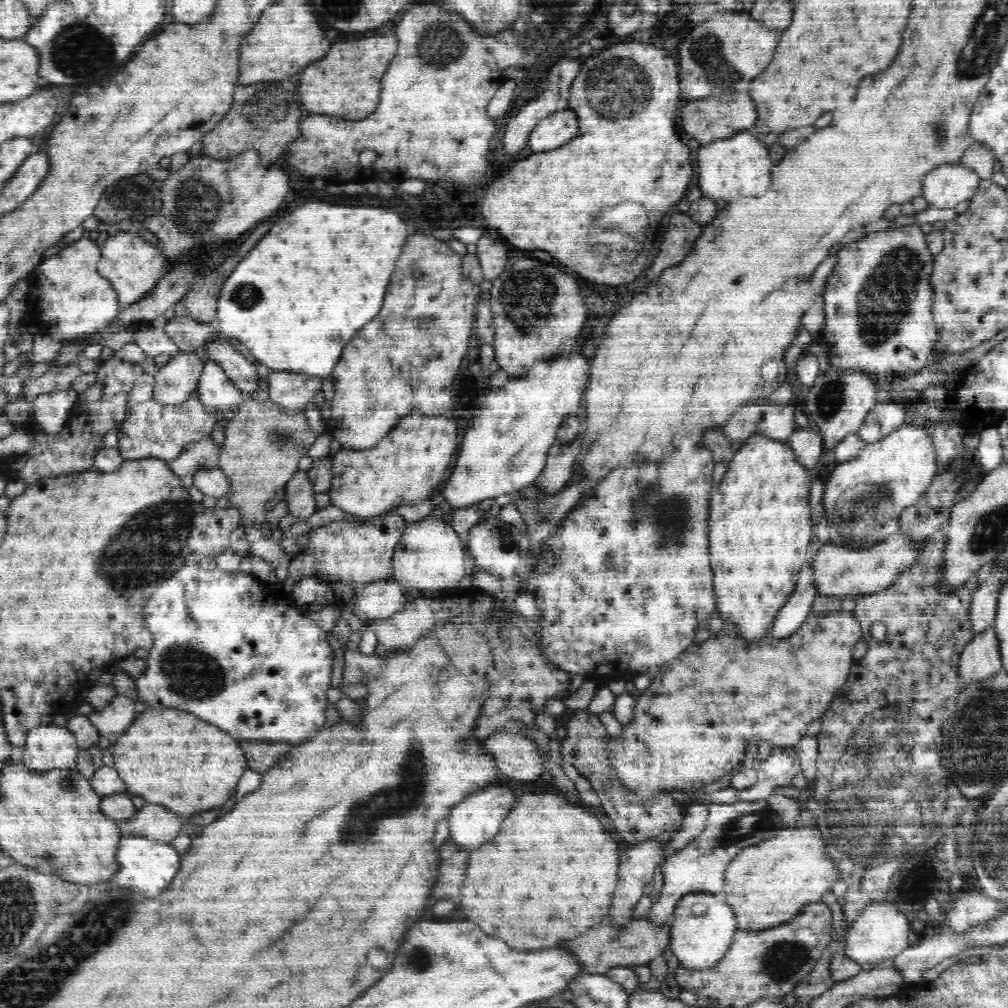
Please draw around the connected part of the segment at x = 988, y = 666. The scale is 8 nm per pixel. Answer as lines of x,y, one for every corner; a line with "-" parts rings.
991,623
983,632
976,633
964,647
960,660
960,677
964,680
962,689
971,681
992,677
1003,668
1000,639
994,626
996,623

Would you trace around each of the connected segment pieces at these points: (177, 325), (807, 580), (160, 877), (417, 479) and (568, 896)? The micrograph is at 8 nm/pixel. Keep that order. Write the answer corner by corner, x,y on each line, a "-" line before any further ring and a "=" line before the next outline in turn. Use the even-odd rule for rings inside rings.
186,315
174,316
166,322
164,330
176,343
180,353
194,354
202,344
218,334
219,324
217,320
212,324
198,324
=
807,561
799,572
792,594
774,617
769,634
776,639
787,639
794,634
812,613
812,602
818,595
813,570
=
135,834
122,836
121,846
117,850
120,872
108,881
116,887
135,889
142,896
160,896
160,892
172,884
172,878
176,876
182,855
178,854
168,841
153,840
150,837
=
406,415
392,432
370,450
341,448
332,461
330,504
345,513
367,520
391,513
398,506
413,505
430,496
444,480
448,464
458,448
456,420
442,416
=
524,793
519,799
522,804
517,804
518,808
514,807
514,812
510,812
510,816
506,816
500,834
496,838
492,838
488,844
484,844
482,848
478,848
476,852
470,853
470,860
468,860
468,870
466,870
466,878
462,882
462,912
464,912
465,919
474,924
478,924
480,929
488,936
496,939
504,940
510,948
517,951
534,951
542,948
542,944
556,944
560,940
570,940
570,938
578,938
582,932
586,932
588,928
600,924
602,916
608,914
610,910
610,902
612,902
612,892
616,890
618,884
618,864
621,850
618,849
618,842
614,842
608,832
604,830
602,822
588,810
578,808
570,802
566,802
558,793

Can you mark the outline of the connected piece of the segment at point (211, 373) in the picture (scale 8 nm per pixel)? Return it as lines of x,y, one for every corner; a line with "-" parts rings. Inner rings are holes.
206,359
204,365
204,371
196,382
196,387
206,407
225,409
230,404
239,405
245,401
244,393
236,388
236,385
213,360

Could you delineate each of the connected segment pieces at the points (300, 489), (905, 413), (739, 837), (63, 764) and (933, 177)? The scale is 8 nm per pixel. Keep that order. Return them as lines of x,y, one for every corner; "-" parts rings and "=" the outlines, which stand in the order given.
298,470
294,476
287,482
284,488
284,498
289,508
289,513
297,521
308,520
317,512
316,499
314,499
315,490
309,481
307,471
=
892,400
879,402
867,412
864,424
859,428
857,435
867,444
872,444
896,431
909,418
909,411
905,404
=
804,736
797,745
798,752
795,757
800,761
801,771
806,781
806,787
800,791
800,800
792,797
785,797
777,793
754,802
738,801
732,804
710,803
710,814
706,828
698,838
692,840
682,848
670,854
663,860
660,872
663,876
663,885
660,896
650,908
650,912
644,917
650,917
654,923
663,924
670,922
674,907
686,895
704,892
705,894
722,895
723,884
725,883
725,872
730,864
744,848
755,846
762,841
772,839
784,828
794,828
800,817
800,806
806,807
808,792
817,779
817,760
819,754
818,740
816,737
=
52,724
31,729
23,748
22,766
40,773
74,769
80,752
74,734
=
959,162
954,164
941,164
925,176
922,198
932,208
954,208
956,204
971,199
981,183
981,177
976,169
969,168

